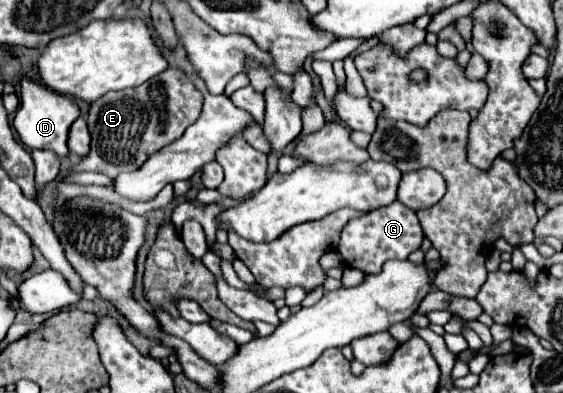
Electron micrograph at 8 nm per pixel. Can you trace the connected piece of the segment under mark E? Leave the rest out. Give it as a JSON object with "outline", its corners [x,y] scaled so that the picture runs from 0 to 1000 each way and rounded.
{"outline":[[[297,173],[243,224],[194,234],[172,249],[172,260],[162,260],[155,295],[162,387],[126,433],[179,438],[194,453],[204,453],[215,438],[243,433],[268,392],[321,351],[329,326],[353,300],[357,270],[361,239],[343,219],[321,173]]]}

